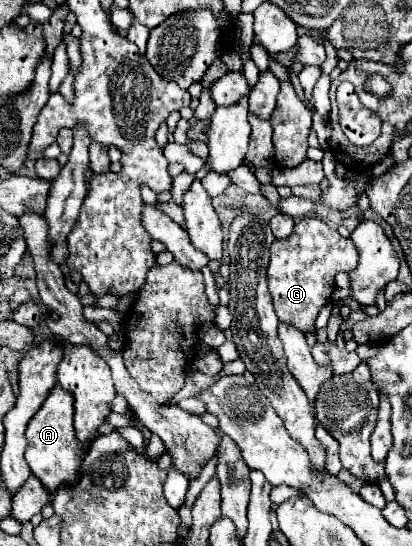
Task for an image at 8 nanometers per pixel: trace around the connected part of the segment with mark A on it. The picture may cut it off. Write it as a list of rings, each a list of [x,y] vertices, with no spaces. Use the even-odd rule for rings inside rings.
[[[55,385],[51,389],[41,409],[31,417],[25,429],[25,439],[25,461],[31,473],[43,483],[45,489],[49,489],[49,493],[55,493],[59,485],[75,485],[75,481],[79,481],[79,469],[85,449],[77,441],[73,427],[73,397],[65,389],[61,389],[61,385]]]

